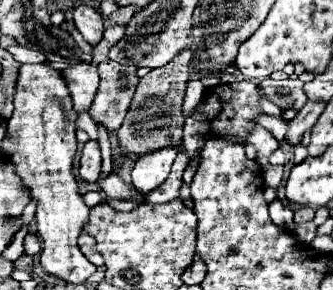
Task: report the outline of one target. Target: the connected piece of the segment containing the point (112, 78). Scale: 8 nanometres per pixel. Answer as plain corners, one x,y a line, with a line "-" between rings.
106,60
104,64
98,64
100,88
92,102
90,116
106,130
120,128
138,86
138,64
132,60
128,62
130,64
118,64
116,60

